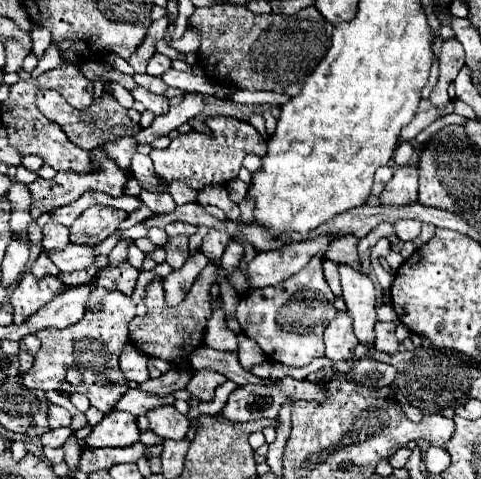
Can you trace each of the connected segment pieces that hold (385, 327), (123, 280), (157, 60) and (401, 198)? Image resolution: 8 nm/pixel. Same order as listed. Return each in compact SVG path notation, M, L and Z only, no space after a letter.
M379 322L375 326L375 348L389 354L395 354L399 350L399 342L395 338L395 322Z
M125 262L117 268L105 270L93 282L95 282L95 286L99 286L103 290L119 290L119 292L131 296L135 292L137 278L139 278L139 270L135 270L129 262Z
M155 54L147 66L147 74L151 76L161 76L163 72L167 72L171 68L171 60L163 54Z
M399 166L379 196L383 206L409 206L417 202L419 190L419 166Z

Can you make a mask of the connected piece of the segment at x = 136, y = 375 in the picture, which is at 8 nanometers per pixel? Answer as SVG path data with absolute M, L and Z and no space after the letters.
M129 344L119 358L119 366L121 366L121 372L125 374L125 378L129 382L137 382L137 384L145 382L149 378L147 362L149 362L149 358L145 354L139 354L139 350L135 350L135 346L129 346Z

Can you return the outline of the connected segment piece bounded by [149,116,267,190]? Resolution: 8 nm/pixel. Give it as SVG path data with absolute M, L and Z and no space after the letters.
M213 116L205 124L213 130L215 138L207 138L205 134L193 130L189 134L179 134L177 138L173 138L165 150L151 150L149 156L153 158L159 178L163 178L165 182L185 180L195 190L209 184L227 184L229 180L237 178L241 162L247 154L263 156L267 152L265 138L247 122L229 116Z

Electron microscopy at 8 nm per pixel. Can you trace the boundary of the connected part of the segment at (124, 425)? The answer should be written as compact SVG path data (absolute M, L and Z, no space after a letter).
M109 412L103 420L93 426L91 434L85 438L85 446L103 448L103 446L131 446L139 440L139 430L135 416L127 412Z

